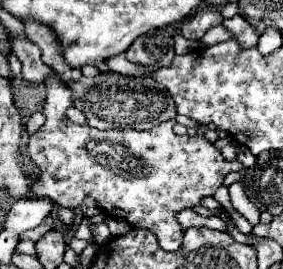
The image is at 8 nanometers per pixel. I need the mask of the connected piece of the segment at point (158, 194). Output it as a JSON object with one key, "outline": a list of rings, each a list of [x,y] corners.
{"outline":[[[57,78],[45,81],[46,99],[43,104],[45,124],[37,130],[37,134],[29,136],[27,154],[41,168],[39,178],[33,182],[33,194],[55,200],[59,206],[77,208],[87,196],[93,198],[99,208],[111,216],[125,218],[131,226],[151,230],[159,246],[167,252],[175,252],[183,242],[183,230],[177,220],[177,212],[185,208],[195,208],[201,204],[201,198],[213,196],[215,190],[223,184],[223,178],[229,172],[239,172],[243,164],[239,160],[225,160],[221,152],[205,140],[205,136],[177,136],[173,132],[175,120],[163,122],[151,130],[107,130],[101,132],[91,126],[77,126],[65,118],[65,110],[73,102],[71,90],[57,82]]]}

